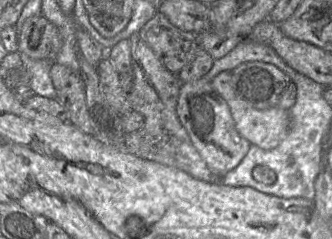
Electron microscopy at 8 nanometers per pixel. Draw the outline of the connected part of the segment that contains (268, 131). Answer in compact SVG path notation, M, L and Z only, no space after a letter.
M232 71L217 74L212 86L227 102L238 132L250 144L271 150L285 138L291 121L289 110L278 106L259 110L239 100L232 87Z

